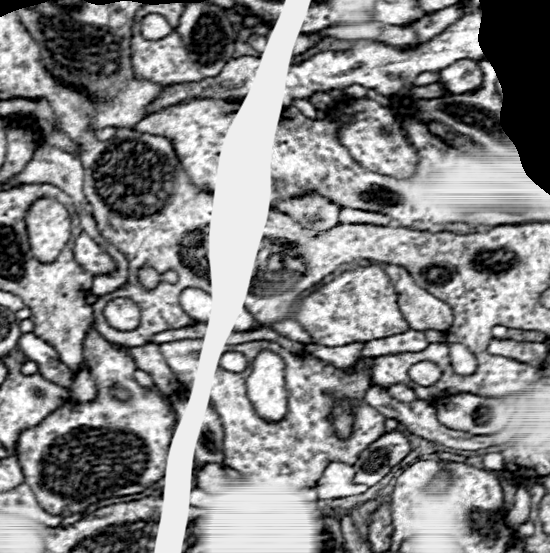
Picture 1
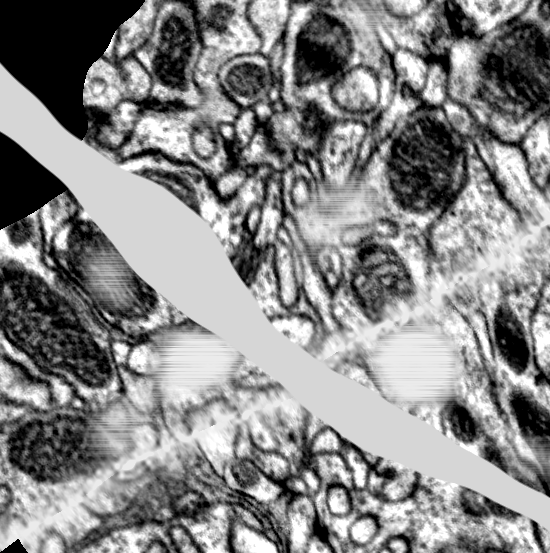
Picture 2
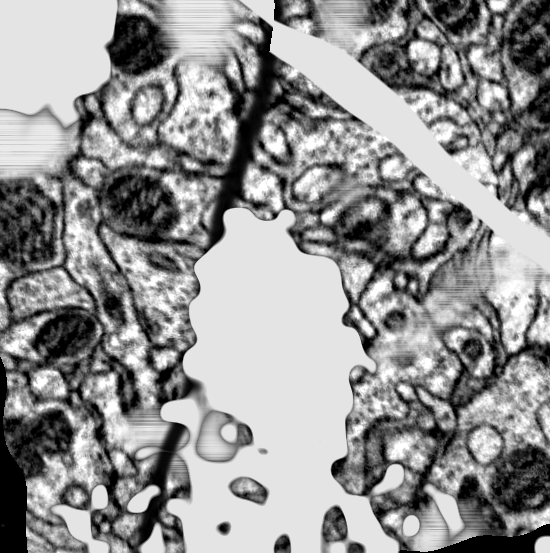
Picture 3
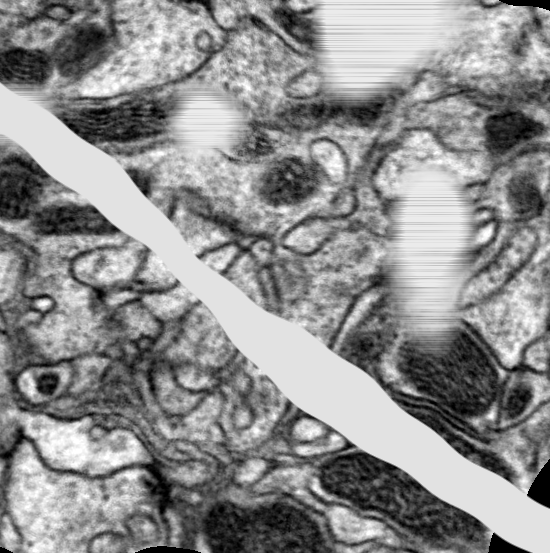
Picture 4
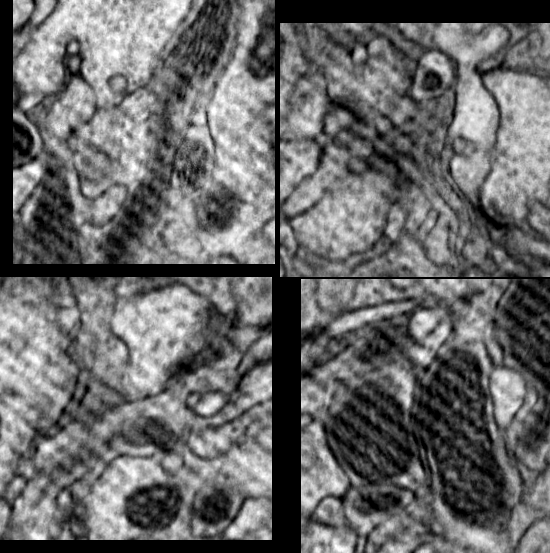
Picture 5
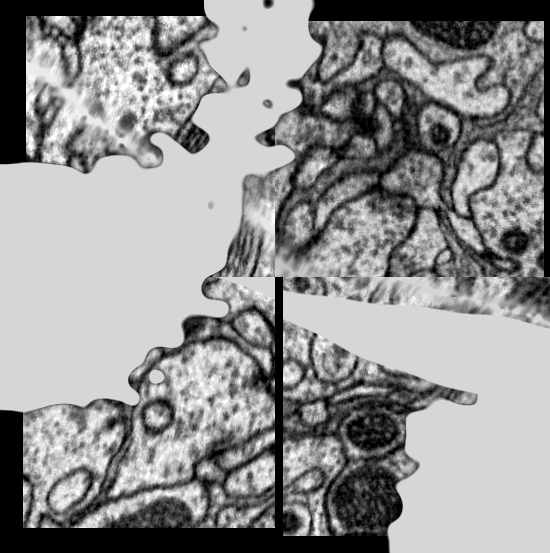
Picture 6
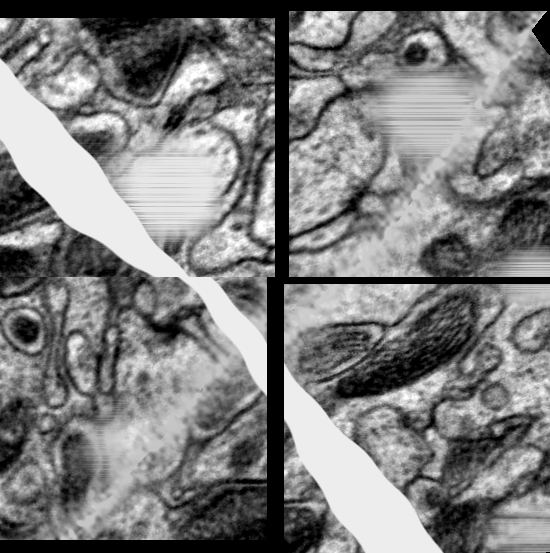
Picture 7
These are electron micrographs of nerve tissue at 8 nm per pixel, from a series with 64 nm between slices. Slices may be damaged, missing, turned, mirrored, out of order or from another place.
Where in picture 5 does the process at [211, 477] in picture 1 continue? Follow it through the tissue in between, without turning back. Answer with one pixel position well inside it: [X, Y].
[423, 321]

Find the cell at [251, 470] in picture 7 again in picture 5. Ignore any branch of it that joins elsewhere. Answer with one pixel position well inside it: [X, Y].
[140, 137]

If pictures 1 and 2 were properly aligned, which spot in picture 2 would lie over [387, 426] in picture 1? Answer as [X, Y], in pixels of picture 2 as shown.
[280, 479]

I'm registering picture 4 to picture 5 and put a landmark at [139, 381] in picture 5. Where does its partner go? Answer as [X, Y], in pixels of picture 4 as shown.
[478, 161]

